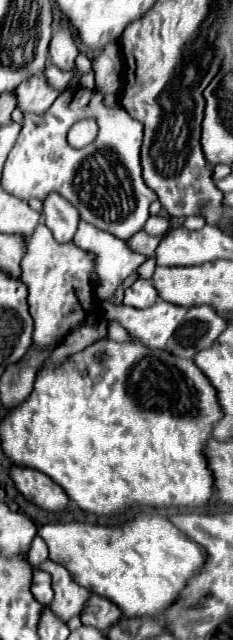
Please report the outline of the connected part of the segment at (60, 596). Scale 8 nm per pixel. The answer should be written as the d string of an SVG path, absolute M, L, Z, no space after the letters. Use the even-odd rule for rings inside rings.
M51 559L45 561L41 569L47 571L53 580L52 588L55 591L55 597L51 601L51 607L53 611L57 611L57 617L63 623L67 623L71 617L79 615L83 603L91 593L85 587L77 585L65 567L61 567L59 563L53 563Z

